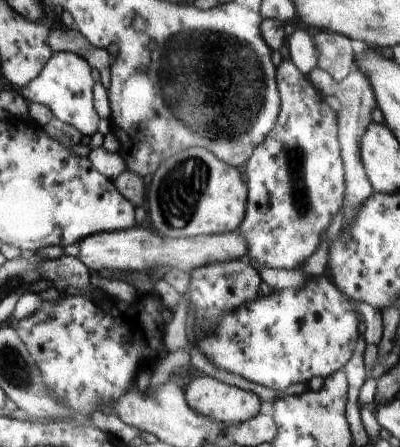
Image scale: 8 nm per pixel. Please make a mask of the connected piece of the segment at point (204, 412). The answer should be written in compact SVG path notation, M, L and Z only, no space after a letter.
M197 376L185 388L185 400L197 416L221 424L243 424L259 416L259 400L239 388L207 376Z

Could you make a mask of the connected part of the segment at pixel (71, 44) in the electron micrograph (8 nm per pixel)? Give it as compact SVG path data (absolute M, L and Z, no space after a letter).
M57 28L49 34L49 46L53 52L69 52L69 54L79 54L91 68L99 72L99 82L105 90L109 90L111 84L111 58L107 54L107 48L97 48L93 46L87 38L83 38L81 32L75 28Z

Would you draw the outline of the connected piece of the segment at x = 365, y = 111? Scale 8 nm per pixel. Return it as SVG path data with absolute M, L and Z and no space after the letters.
M355 66L351 68L349 76L345 80L341 80L341 82L333 80L321 68L313 68L307 76L309 76L309 82L317 90L335 96L339 100L339 104L341 104L341 112L337 114L337 142L341 144L341 160L345 160L345 188L347 188L345 208L341 208L341 214L343 214L341 230L347 230L353 224L353 220L357 218L357 212L361 210L361 204L365 204L365 200L369 200L369 196L373 196L373 186L369 184L369 178L365 174L365 166L363 166L363 160L361 160L361 138L363 138L367 126L373 122L369 114L371 114L371 108L377 106L375 92L371 88L369 78Z

